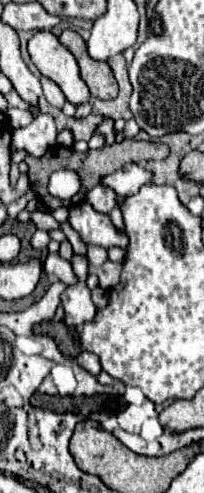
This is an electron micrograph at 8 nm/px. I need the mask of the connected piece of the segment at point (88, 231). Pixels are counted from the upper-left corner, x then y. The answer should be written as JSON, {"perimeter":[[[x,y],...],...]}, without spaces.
{"perimeter":[[[89,202],[69,208],[67,222],[81,236],[81,240],[87,246],[103,246],[103,248],[119,246],[123,250],[127,248],[127,242],[129,242],[127,236],[117,232],[115,226],[111,224],[109,216],[95,212]]]}

